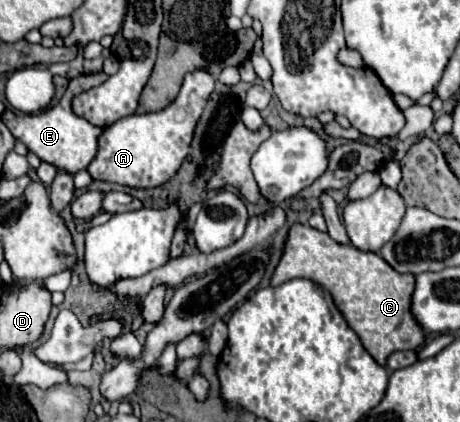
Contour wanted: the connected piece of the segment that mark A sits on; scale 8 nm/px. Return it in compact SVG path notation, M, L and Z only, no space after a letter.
M207 70L189 72L183 80L179 96L165 110L133 114L107 126L99 140L99 152L87 168L89 174L95 180L115 182L129 188L157 188L169 182L189 154L195 126L213 88L215 80Z

